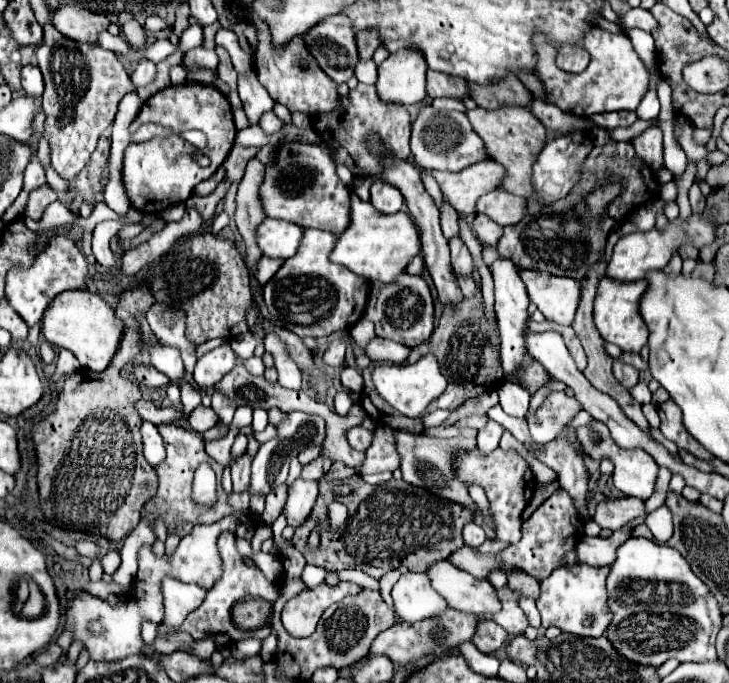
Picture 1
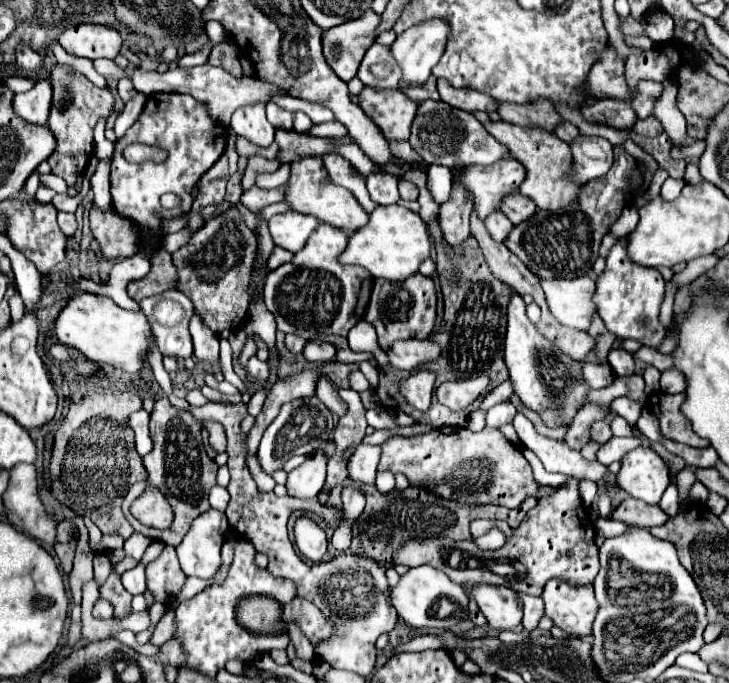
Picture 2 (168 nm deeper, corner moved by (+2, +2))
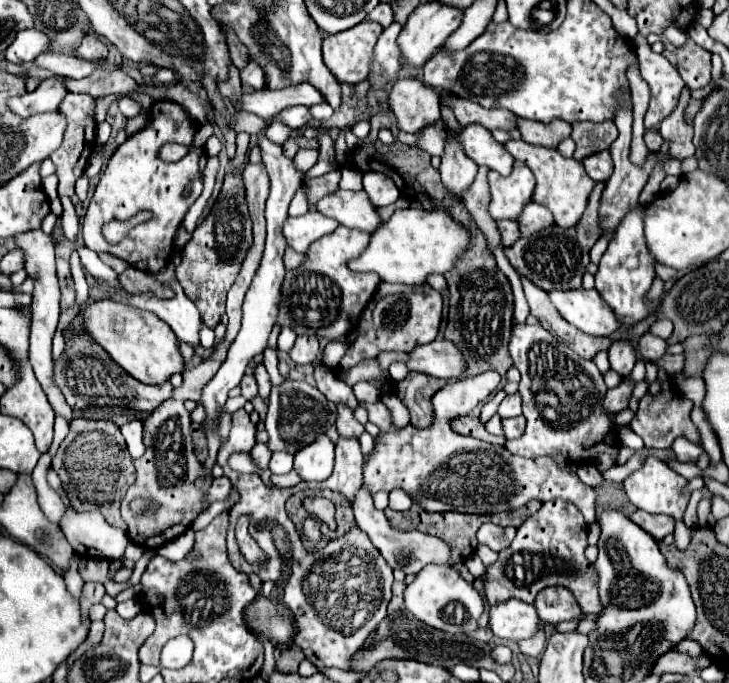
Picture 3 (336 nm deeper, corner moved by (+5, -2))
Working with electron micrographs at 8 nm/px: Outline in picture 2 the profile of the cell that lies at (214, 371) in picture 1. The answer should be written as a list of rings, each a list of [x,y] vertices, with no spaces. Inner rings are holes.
[[[193,315],[189,323],[189,331],[193,337],[193,347],[195,347],[193,355],[199,361],[217,365],[219,363],[219,335],[213,333],[209,327],[205,327],[197,315]]]

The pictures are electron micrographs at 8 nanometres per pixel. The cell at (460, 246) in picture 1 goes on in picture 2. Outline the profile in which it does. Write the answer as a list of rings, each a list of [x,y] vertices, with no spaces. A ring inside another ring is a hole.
[[[453,181],[451,201],[443,203],[439,213],[439,225],[449,245],[455,247],[455,243],[463,243],[469,237],[469,215],[471,215],[471,199],[465,195],[459,183]]]

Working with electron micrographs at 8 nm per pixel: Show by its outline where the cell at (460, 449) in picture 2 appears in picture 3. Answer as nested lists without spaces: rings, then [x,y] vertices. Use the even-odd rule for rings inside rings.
[[[486,371],[484,375],[466,377],[442,387],[430,399],[434,407],[434,421],[424,429],[416,429],[412,425],[402,429],[394,427],[388,407],[382,401],[364,405],[370,421],[380,427],[380,433],[374,439],[374,453],[364,465],[364,485],[372,495],[376,491],[402,489],[426,511],[460,511],[478,515],[510,513],[524,507],[532,499],[544,503],[560,497],[574,503],[584,515],[586,525],[592,525],[596,521],[594,489],[584,485],[568,469],[562,469],[552,457],[526,459],[510,455],[510,451],[502,445],[464,437],[450,429],[452,418],[471,412],[496,390],[498,383],[500,375],[496,371]]]

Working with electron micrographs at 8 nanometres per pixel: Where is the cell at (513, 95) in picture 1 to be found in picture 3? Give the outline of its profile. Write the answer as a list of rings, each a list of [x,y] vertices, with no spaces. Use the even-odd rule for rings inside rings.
[[[518,119],[518,131],[522,133],[522,139],[532,145],[542,147],[558,147],[558,143],[566,137],[570,137],[572,127],[566,121],[554,119],[552,123],[538,123],[538,121],[526,121]]]

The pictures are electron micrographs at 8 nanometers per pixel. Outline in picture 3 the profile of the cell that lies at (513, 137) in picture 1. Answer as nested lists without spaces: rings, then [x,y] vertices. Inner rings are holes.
[[[508,141],[504,145],[510,155],[518,161],[524,161],[534,177],[536,177],[536,189],[534,189],[534,201],[544,205],[544,207],[550,207],[552,215],[554,215],[554,221],[558,227],[562,229],[570,229],[570,227],[576,227],[576,223],[580,221],[584,209],[586,209],[586,201],[588,201],[588,195],[590,191],[594,189],[594,181],[586,175],[586,169],[582,167],[580,161],[576,159],[566,159],[562,157],[556,149],[548,149],[548,147],[540,147],[540,145],[530,145],[526,141]]]

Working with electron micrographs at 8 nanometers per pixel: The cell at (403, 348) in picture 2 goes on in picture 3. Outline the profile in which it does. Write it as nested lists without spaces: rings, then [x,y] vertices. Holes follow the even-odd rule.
[[[436,339],[432,343],[418,345],[410,353],[410,361],[406,365],[410,371],[442,379],[456,379],[466,369],[466,357],[448,339]]]

